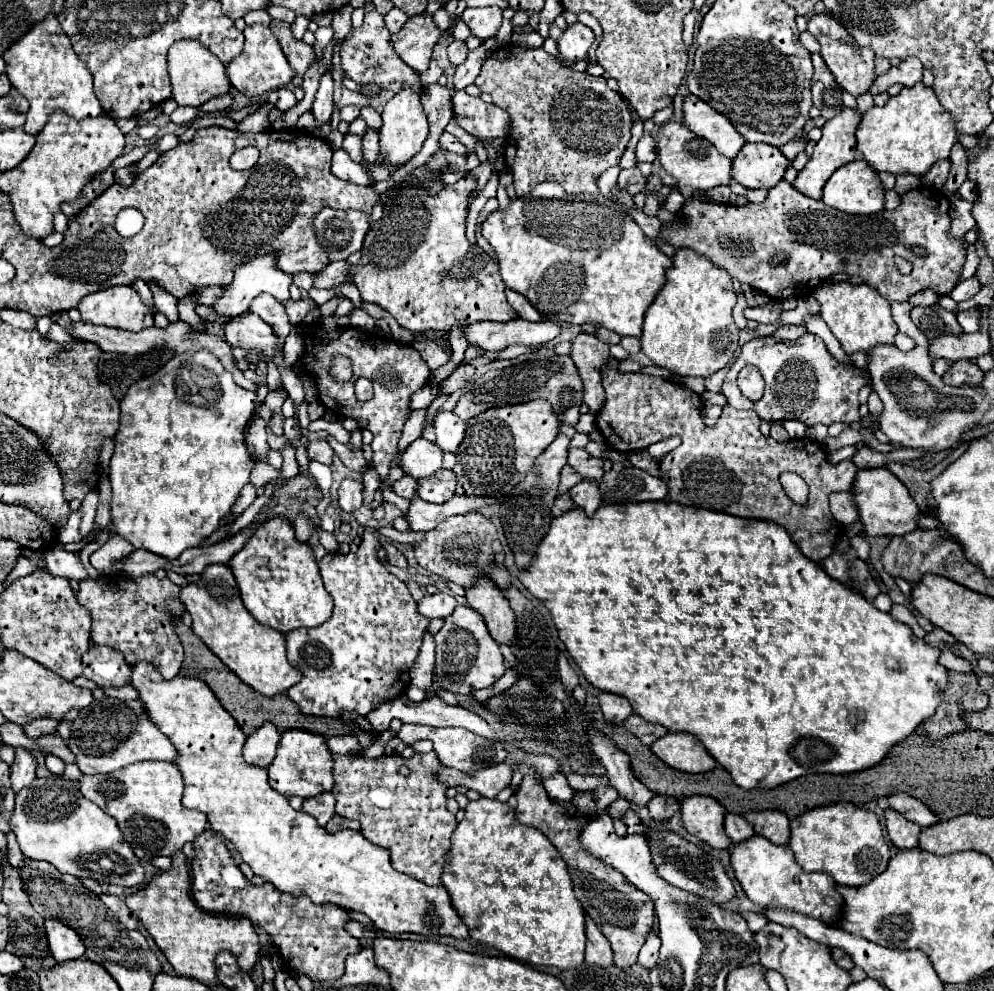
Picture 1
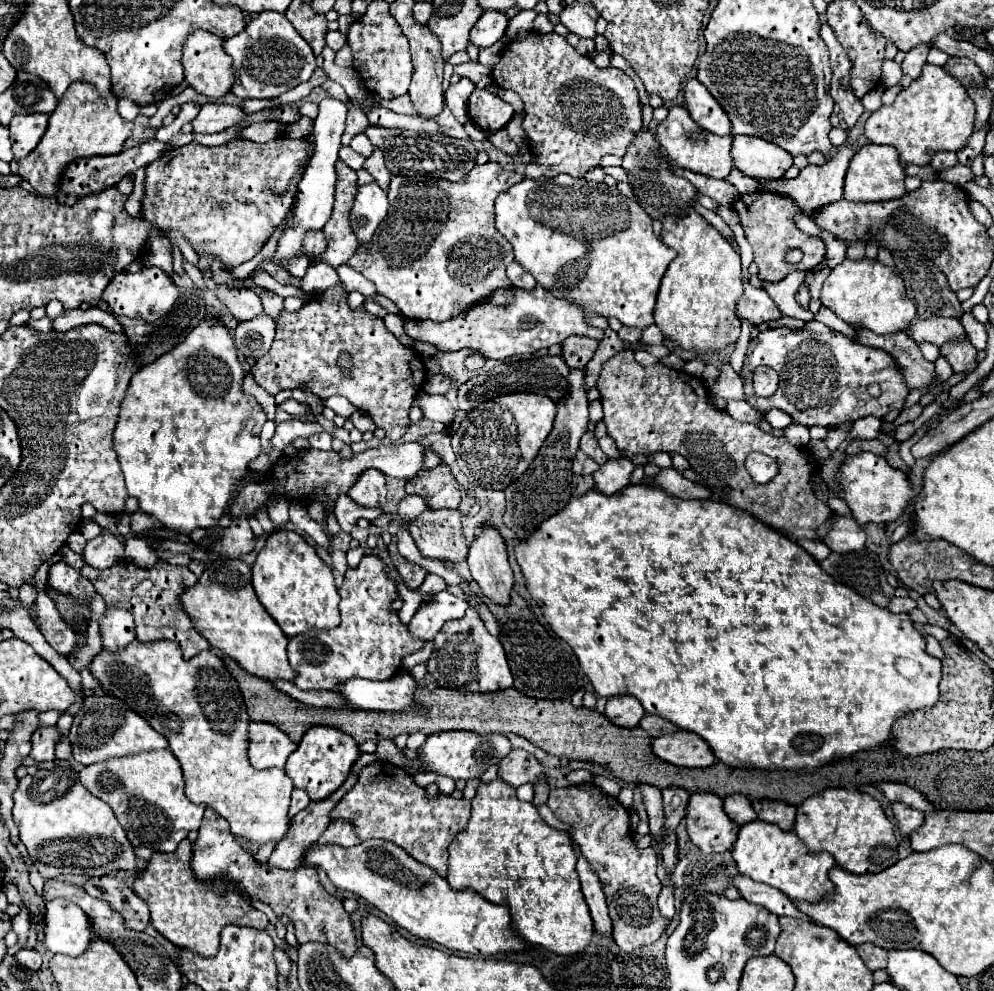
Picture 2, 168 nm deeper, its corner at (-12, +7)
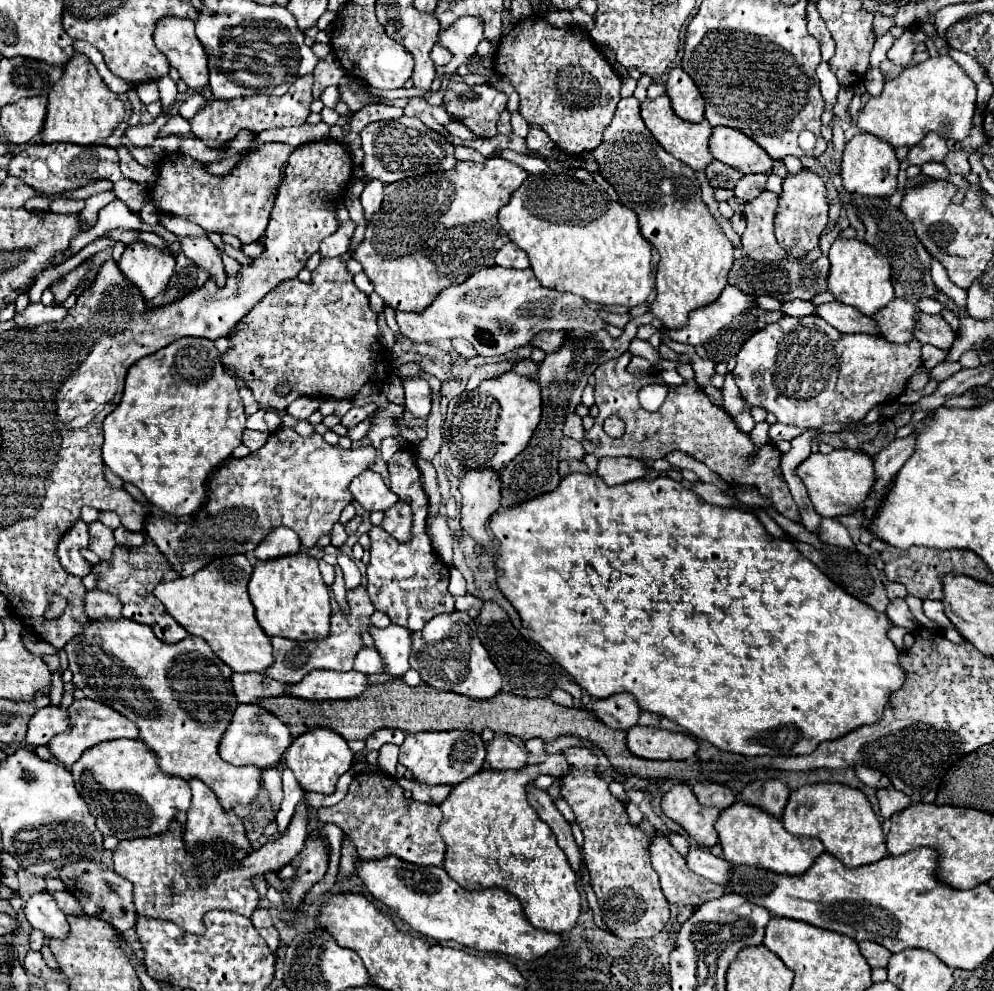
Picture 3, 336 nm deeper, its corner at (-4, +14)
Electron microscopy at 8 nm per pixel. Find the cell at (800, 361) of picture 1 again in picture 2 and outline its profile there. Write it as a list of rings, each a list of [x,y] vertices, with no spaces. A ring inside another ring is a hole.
[[[818,321],[806,323],[804,329],[766,329],[766,331],[762,331],[748,345],[748,355],[746,355],[744,371],[742,371],[744,383],[750,385],[752,373],[758,365],[768,365],[780,375],[778,389],[770,397],[770,409],[782,409],[784,413],[788,413],[792,417],[794,423],[804,425],[804,427],[814,427],[814,425],[834,427],[834,425],[852,423],[852,421],[862,419],[866,415],[882,417],[892,409],[900,411],[904,407],[906,395],[910,391],[910,387],[906,385],[904,375],[900,373],[896,361],[888,353],[874,349],[874,347],[860,345],[860,343],[848,339],[844,333],[832,331],[830,327],[826,327]],[[870,383],[878,383],[882,387],[882,399],[874,399],[866,391],[866,387]]]

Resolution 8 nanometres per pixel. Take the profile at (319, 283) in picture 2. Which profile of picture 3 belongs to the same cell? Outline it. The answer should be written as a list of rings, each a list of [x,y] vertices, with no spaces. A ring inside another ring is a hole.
[[[350,220],[346,226],[340,226],[332,236],[328,236],[322,244],[320,244],[320,256],[322,258],[330,258],[330,256],[342,256],[348,252],[350,246],[350,234],[354,232],[356,224]]]

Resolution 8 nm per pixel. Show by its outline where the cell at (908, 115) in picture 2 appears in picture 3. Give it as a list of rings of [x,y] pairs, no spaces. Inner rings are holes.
[[[930,56],[928,60],[904,68],[904,72],[884,84],[878,98],[870,98],[860,110],[856,126],[862,132],[874,134],[894,148],[916,146],[928,132],[936,132],[942,138],[964,140],[972,128],[972,116],[976,108],[976,84],[950,56]]]

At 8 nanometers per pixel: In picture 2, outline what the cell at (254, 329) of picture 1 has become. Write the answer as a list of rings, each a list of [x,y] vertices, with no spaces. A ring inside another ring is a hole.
[[[218,285],[216,287],[216,297],[234,315],[234,319],[238,323],[254,319],[254,317],[258,317],[258,315],[264,313],[260,297],[252,289],[232,291],[226,285]]]

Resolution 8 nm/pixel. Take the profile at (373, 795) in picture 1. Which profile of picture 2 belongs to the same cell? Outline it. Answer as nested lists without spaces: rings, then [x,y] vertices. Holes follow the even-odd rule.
[[[374,763],[360,773],[356,785],[330,811],[330,819],[348,821],[360,841],[384,839],[402,847],[416,861],[436,869],[444,877],[448,869],[448,845],[470,819],[470,801],[452,799],[442,793],[438,799],[428,801],[424,789],[404,769],[376,769]]]

